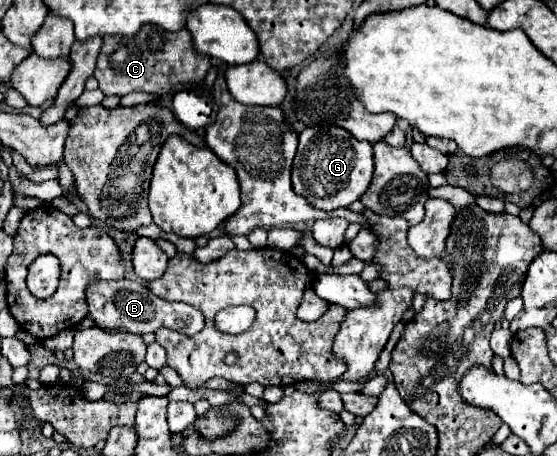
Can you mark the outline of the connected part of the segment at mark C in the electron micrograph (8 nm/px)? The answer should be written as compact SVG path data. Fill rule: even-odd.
M144 26L132 38L106 36L96 60L94 76L106 96L126 96L130 92L146 92L164 98L178 84L192 84L202 88L212 60L194 50L188 30L168 32L160 26Z

